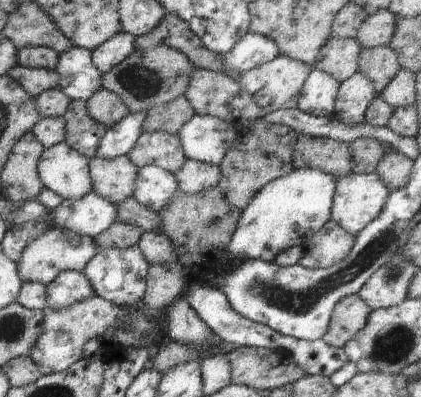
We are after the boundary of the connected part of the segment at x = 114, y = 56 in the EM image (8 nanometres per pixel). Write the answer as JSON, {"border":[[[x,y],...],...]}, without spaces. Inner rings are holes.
{"border":[[[122,32],[110,38],[95,50],[90,51],[92,64],[101,75],[108,74],[114,66],[121,64],[135,50],[135,37]]]}

